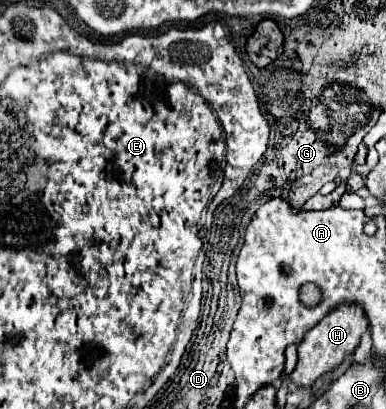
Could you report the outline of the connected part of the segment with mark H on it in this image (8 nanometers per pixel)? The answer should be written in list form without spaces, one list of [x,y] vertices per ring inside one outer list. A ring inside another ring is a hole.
[[[349,304],[337,306],[317,326],[313,326],[305,334],[303,342],[299,344],[299,362],[297,362],[295,370],[289,374],[289,380],[299,388],[313,386],[313,382],[321,374],[331,372],[337,364],[341,364],[345,360],[345,356],[353,354],[353,350],[359,346],[361,336],[367,332],[367,328],[369,328],[369,322],[359,306],[349,306]]]

